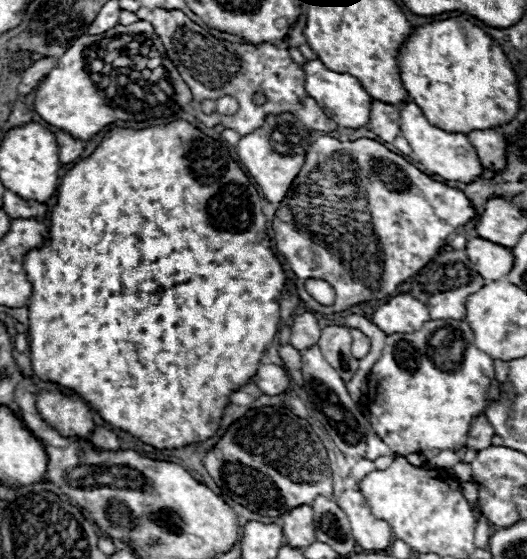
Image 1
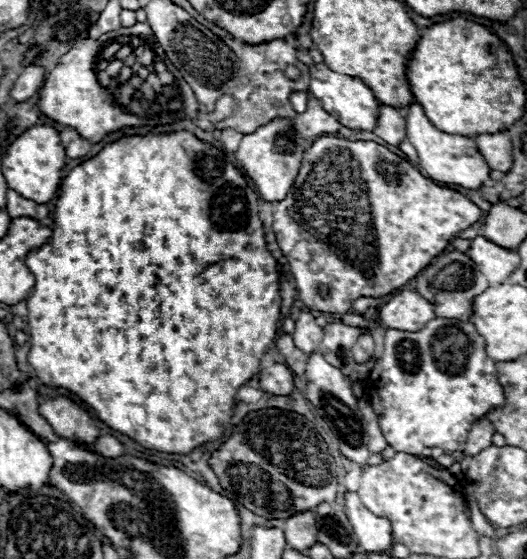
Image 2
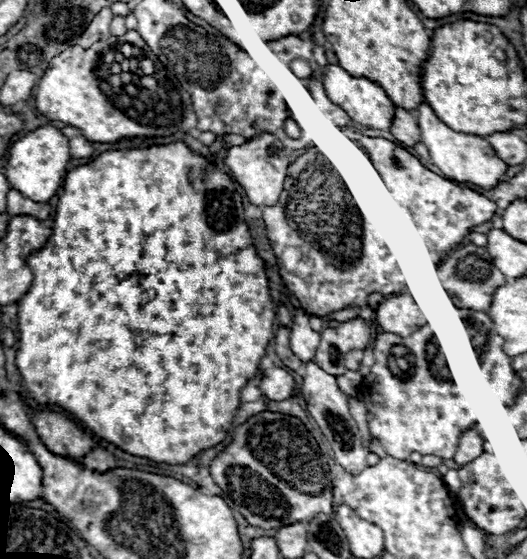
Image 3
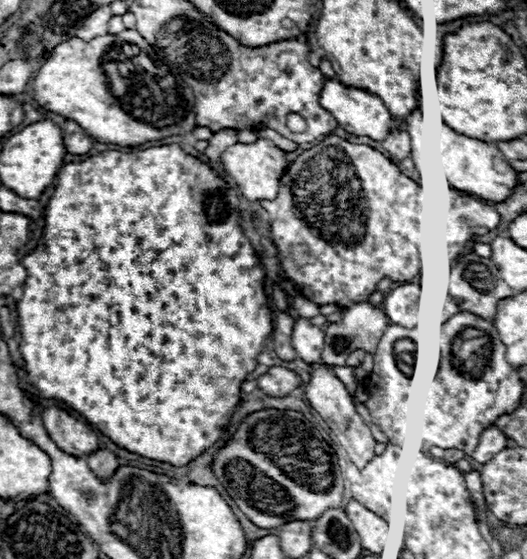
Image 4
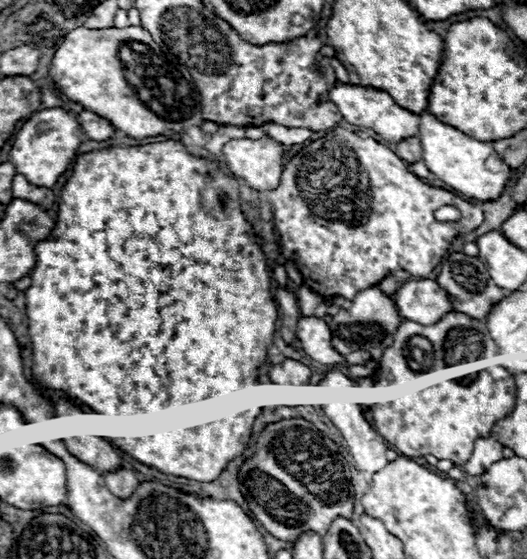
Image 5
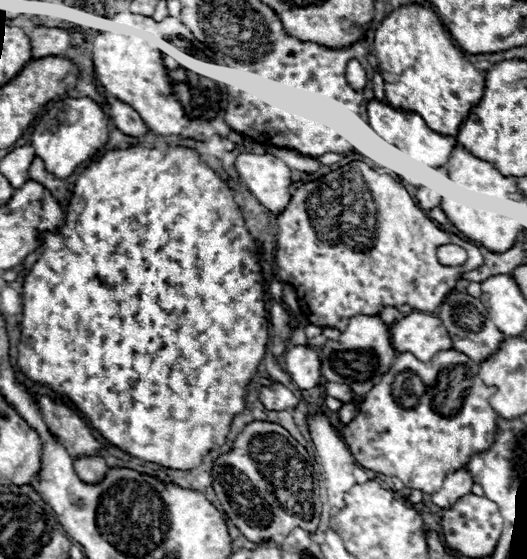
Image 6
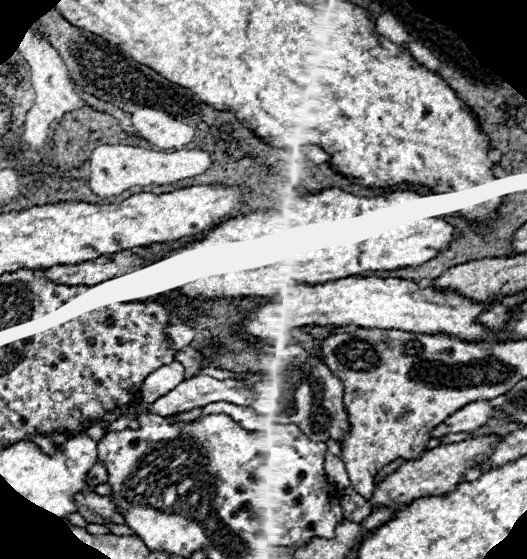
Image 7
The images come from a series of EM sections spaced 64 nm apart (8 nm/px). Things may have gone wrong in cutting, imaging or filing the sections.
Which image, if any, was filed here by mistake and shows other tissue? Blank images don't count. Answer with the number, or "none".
7

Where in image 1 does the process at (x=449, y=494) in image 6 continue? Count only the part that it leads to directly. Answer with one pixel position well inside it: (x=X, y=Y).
(x=481, y=432)

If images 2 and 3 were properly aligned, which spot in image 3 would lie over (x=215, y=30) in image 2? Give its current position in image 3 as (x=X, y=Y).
(x=209, y=34)

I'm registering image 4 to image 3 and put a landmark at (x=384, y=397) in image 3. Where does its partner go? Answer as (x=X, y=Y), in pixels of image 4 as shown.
(x=386, y=391)

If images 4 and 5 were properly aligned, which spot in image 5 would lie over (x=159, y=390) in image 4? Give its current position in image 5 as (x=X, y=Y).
(x=170, y=380)

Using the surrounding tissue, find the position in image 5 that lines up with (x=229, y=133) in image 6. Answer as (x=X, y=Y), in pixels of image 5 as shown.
(x=209, y=126)

